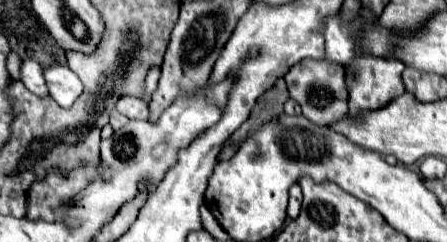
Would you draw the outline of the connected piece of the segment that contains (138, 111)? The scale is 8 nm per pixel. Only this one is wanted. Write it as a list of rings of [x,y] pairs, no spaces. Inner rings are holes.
[[[125,95],[117,101],[117,111],[129,119],[143,119],[147,121],[149,119],[149,107],[147,107],[147,101],[145,99],[137,99],[137,97],[131,97],[131,95]]]

